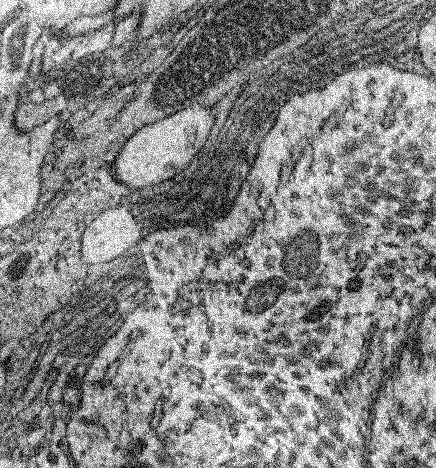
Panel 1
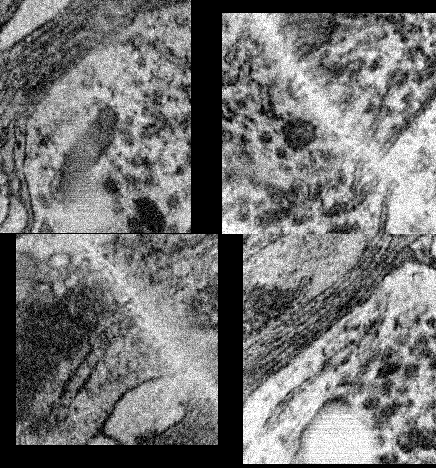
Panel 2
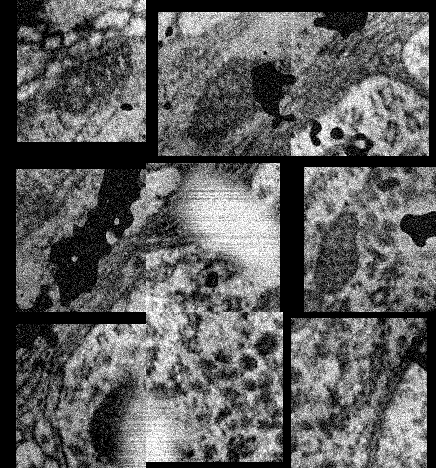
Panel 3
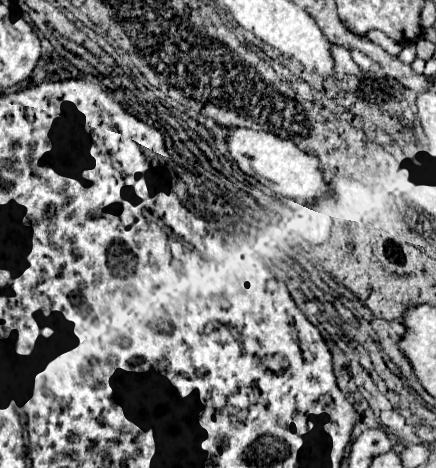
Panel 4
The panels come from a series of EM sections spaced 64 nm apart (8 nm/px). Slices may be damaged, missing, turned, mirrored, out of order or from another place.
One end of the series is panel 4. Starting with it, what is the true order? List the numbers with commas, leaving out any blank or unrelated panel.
4, 1, 3, 2

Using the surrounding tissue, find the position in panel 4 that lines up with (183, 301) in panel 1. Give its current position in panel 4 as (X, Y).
(227, 317)

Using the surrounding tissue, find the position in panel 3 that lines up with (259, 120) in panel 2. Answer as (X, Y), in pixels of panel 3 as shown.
(229, 324)

